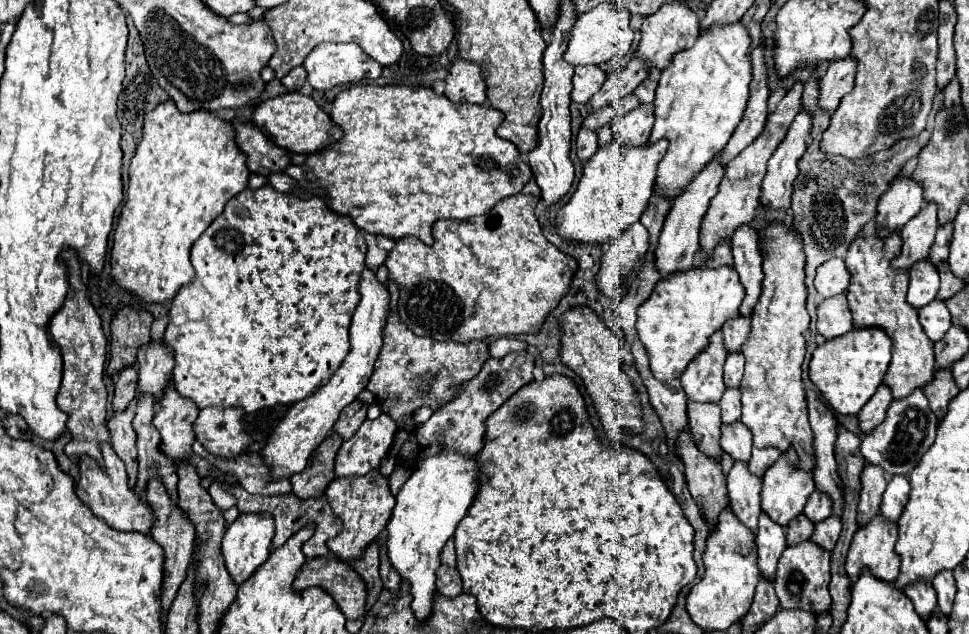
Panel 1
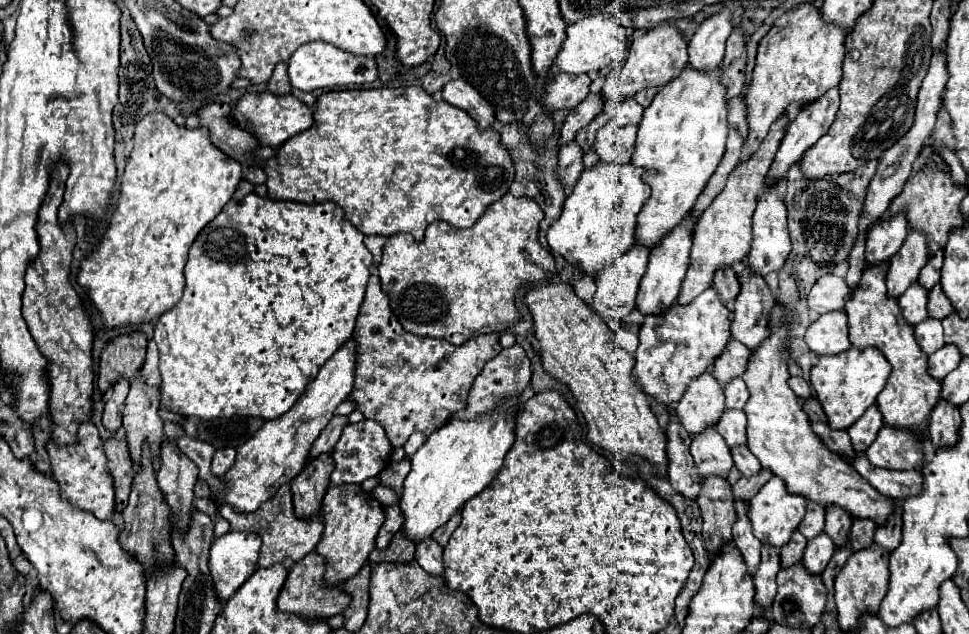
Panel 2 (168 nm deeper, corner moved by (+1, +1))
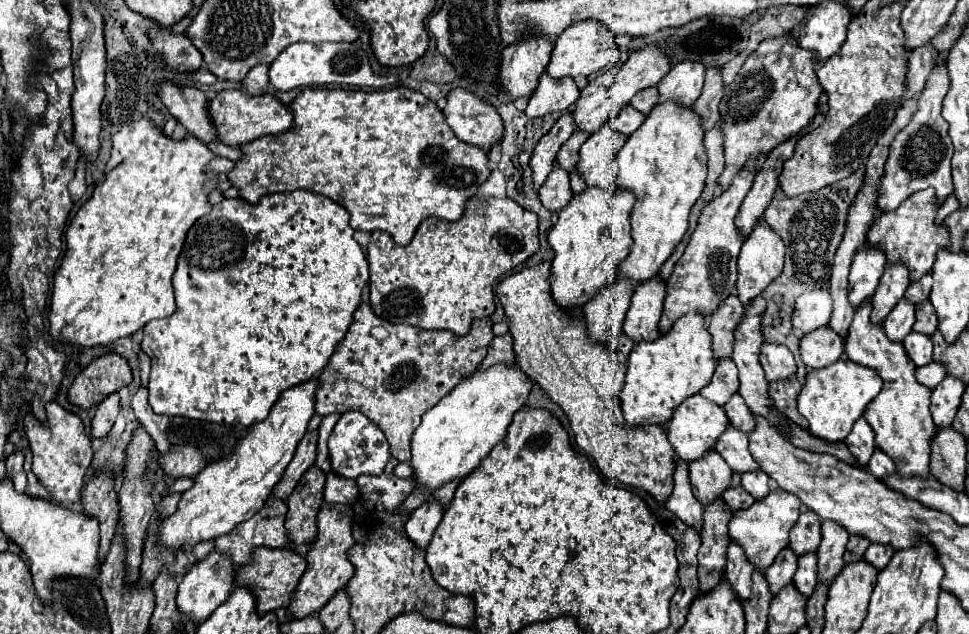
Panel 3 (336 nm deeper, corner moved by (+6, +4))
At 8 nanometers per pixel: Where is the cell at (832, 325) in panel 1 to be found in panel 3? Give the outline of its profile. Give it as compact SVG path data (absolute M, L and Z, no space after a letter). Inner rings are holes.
M818 328L800 340L800 356L808 368L824 368L844 352L844 340L832 328Z

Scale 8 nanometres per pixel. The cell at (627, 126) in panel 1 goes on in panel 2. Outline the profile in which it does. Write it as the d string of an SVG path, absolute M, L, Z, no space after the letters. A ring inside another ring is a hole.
M605 125L597 131L593 151L599 157L599 163L627 165L633 155L633 143L637 139L637 127L617 127Z

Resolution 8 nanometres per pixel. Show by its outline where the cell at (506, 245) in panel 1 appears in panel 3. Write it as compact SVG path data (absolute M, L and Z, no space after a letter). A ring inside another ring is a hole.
M476 194L476 196L472 196L468 200L466 210L464 210L464 216L460 220L448 222L448 220L442 220L442 218L436 218L436 216L426 218L418 226L418 230L416 230L416 234L414 234L414 238L412 238L412 242L408 246L398 246L392 240L392 236L388 236L388 232L376 230L376 232L372 232L372 242L368 244L368 250L366 252L368 252L368 264L370 264L370 304L372 304L374 312L380 318L384 318L384 320L388 320L392 324L410 324L410 326L418 326L418 328L424 328L424 330L450 330L456 336L464 336L464 334L468 334L468 330L470 330L470 326L472 326L472 322L476 318L490 318L494 314L494 310L496 310L494 284L504 274L508 274L516 266L524 264L530 256L534 256L538 252L538 216L534 212L522 208L518 202L514 202L510 198L486 198L486 196Z

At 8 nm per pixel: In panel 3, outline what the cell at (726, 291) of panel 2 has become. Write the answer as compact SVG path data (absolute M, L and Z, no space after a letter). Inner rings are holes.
M728 294L720 308L710 316L710 334L714 338L714 358L726 358L732 354L734 346L734 328L740 322L744 314L744 306L740 304L740 298L736 294Z

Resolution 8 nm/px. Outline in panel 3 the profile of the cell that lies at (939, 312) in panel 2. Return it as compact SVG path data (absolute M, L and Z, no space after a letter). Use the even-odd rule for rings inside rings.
M930 300L920 302L918 308L916 308L916 324L914 324L914 330L930 336L936 328L938 328L938 320L936 320L936 312L932 310L932 302Z

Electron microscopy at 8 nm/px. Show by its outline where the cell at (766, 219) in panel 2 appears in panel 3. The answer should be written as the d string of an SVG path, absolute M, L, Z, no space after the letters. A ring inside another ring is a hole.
M760 218L756 222L756 228L746 238L744 248L740 252L740 258L738 258L736 292L738 292L738 298L742 300L742 304L748 304L756 296L760 296L764 292L764 288L782 272L784 256L786 256L784 240L780 240L780 236L776 236L776 232L772 232L772 228L768 228L768 222L764 218Z

